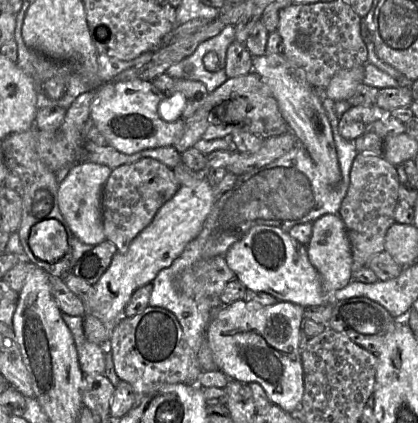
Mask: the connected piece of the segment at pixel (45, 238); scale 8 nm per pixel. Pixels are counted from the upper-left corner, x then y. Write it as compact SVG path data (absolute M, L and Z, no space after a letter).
M55 219L42 220L31 228L28 246L39 260L56 262L67 251L65 229Z

